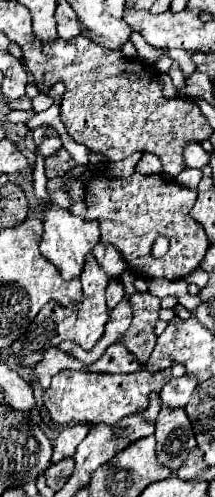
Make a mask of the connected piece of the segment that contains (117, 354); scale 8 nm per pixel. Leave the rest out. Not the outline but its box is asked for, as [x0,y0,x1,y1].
[87,342,141,374]

